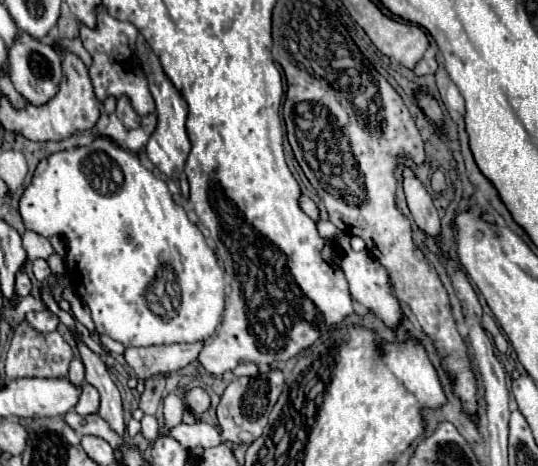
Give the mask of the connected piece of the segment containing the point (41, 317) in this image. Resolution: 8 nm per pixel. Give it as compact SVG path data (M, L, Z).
M49 309L27 313L25 319L27 319L27 323L29 323L35 331L39 331L39 333L51 333L51 331L57 329L57 323L59 323L59 319L57 319Z

